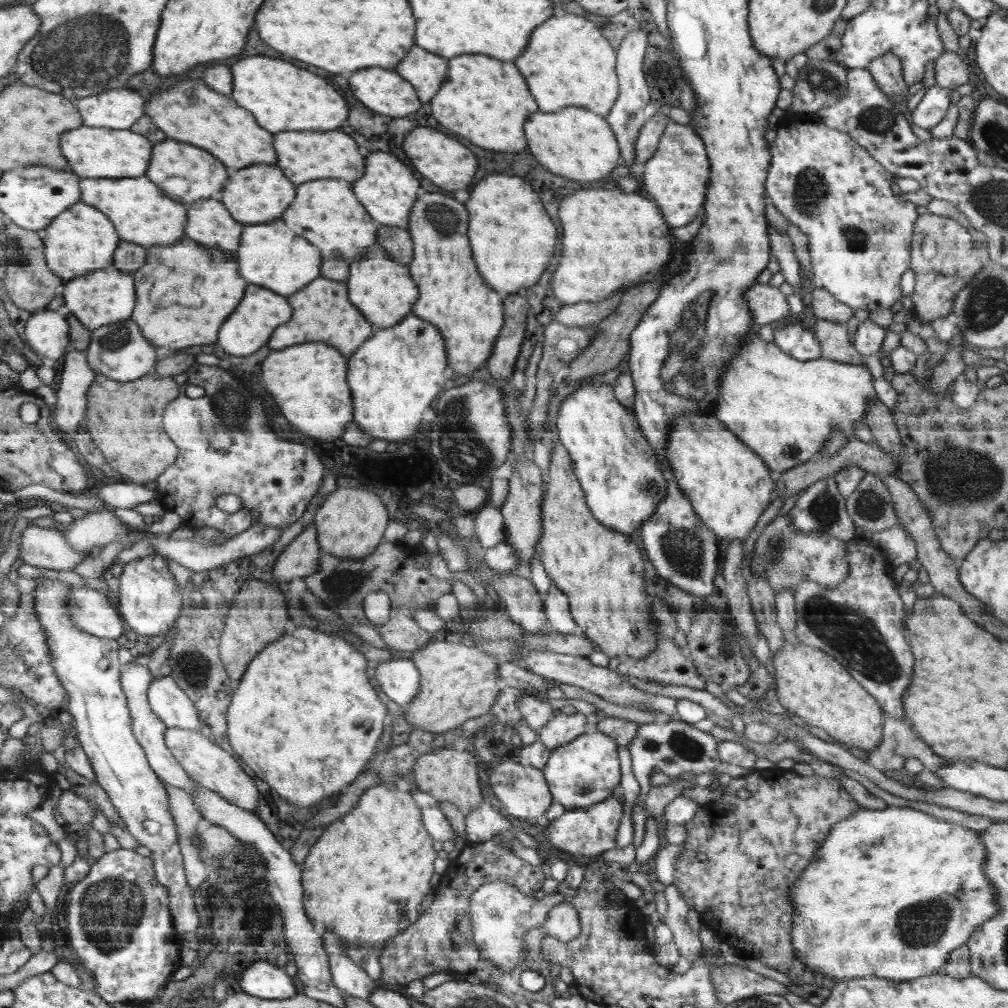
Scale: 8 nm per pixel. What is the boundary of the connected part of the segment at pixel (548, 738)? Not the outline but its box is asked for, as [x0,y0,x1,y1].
[538,711,587,750]

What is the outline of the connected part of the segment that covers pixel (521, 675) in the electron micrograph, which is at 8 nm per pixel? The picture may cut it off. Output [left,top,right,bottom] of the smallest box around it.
[498,663,553,693]

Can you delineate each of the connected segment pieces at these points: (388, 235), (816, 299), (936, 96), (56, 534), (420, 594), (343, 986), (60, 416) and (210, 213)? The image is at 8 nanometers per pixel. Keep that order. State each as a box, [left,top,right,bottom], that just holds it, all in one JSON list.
[[378,226,414,265],[812,285,855,323],[907,84,951,129],[19,527,89,571],[305,542,451,651],[322,932,380,1000],[54,351,99,438],[187,198,244,255]]

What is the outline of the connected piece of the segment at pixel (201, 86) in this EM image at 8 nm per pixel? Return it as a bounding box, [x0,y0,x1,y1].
[148,80,278,171]

